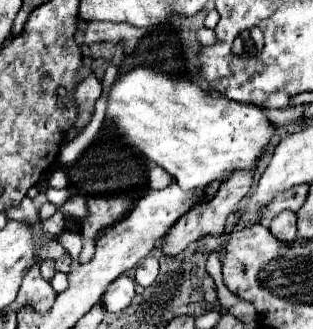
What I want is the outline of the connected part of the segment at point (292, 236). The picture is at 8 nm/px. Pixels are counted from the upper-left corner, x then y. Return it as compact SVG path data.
M280 212L274 220L270 220L268 228L278 240L294 242L296 240L296 214L294 212Z

